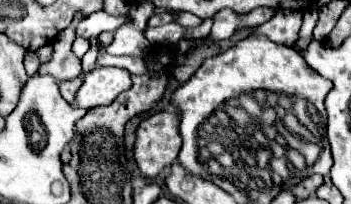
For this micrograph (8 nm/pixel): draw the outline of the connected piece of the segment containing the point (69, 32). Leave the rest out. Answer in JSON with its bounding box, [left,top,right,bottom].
[39,19,81,81]

